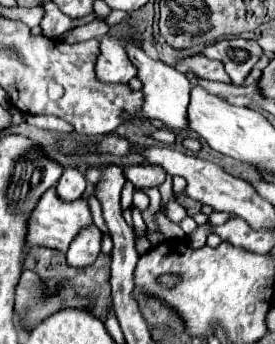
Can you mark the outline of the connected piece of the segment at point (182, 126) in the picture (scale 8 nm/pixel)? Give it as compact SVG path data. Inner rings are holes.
M128 42L126 44L126 52L128 52L128 58L130 62L136 66L138 70L138 80L142 82L142 94L144 94L144 102L142 106L138 108L138 118L142 120L160 120L168 130L188 130L188 114L186 114L186 108L188 108L188 102L190 102L190 90L192 90L192 84L190 80L178 72L176 68L172 66L166 66L164 62L160 60L152 60L148 58L142 48L138 48L136 42Z

